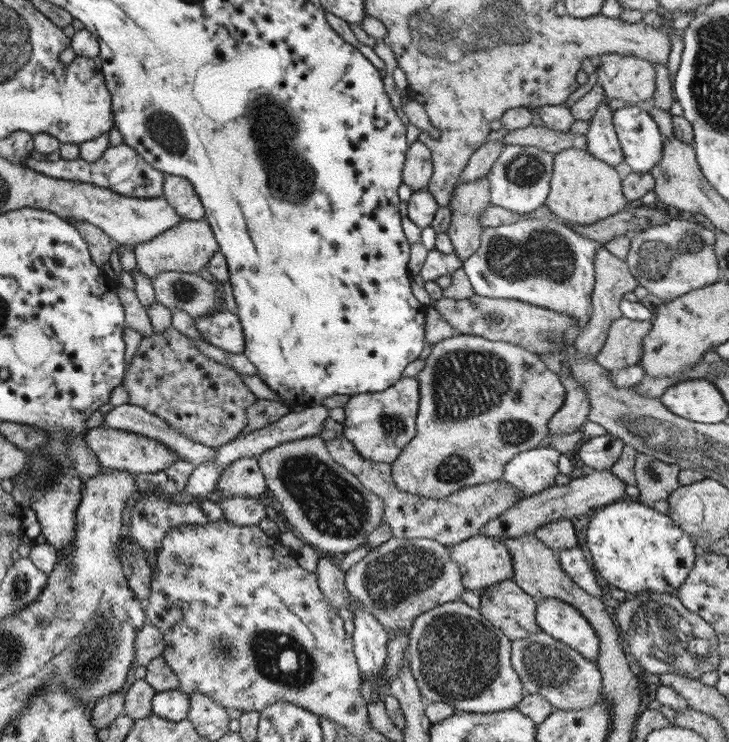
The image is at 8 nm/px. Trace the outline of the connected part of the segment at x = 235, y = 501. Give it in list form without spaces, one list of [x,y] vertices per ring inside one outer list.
[[[249,495],[234,496],[220,499],[219,507],[224,513],[225,520],[238,526],[258,525],[266,516],[266,506]]]

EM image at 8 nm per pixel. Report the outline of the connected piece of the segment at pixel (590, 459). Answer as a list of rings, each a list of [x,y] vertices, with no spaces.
[[[608,433],[583,442],[576,450],[578,458],[585,464],[586,470],[608,470],[620,458],[624,443]]]

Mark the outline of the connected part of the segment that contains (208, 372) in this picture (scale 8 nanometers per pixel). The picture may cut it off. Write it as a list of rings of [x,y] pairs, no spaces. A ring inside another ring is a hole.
[[[174,327],[164,333],[144,336],[140,347],[126,369],[125,388],[129,402],[144,407],[149,413],[163,418],[170,426],[194,443],[218,448],[238,437],[248,426],[247,408],[256,402],[257,396],[247,387],[234,370],[204,357],[194,342],[183,336]]]

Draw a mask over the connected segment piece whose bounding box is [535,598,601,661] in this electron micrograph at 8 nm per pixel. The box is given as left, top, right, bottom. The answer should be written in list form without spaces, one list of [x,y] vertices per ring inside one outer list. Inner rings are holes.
[[[542,598],[538,600],[535,617],[541,630],[552,638],[577,650],[588,660],[597,660],[601,640],[594,626],[576,607],[559,598]]]

